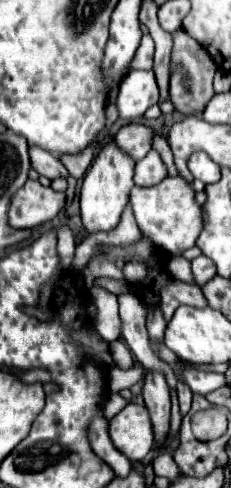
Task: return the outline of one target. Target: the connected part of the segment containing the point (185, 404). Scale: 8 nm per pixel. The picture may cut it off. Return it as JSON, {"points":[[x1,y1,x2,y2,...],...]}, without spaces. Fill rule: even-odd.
{"points":[[178,380,178,388,176,390,178,390,178,400,180,400,180,412,188,414,192,404,193,393,182,380]]}

